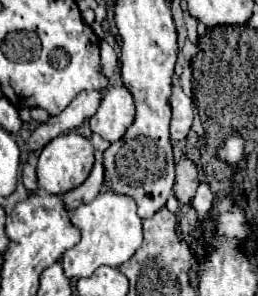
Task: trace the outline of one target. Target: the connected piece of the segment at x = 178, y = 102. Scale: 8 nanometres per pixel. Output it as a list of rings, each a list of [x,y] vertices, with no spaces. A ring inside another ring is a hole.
[[[173,86],[173,94],[171,94],[169,102],[171,102],[171,108],[173,108],[171,142],[181,142],[191,132],[191,124],[193,124],[193,100],[183,92],[181,86]]]

